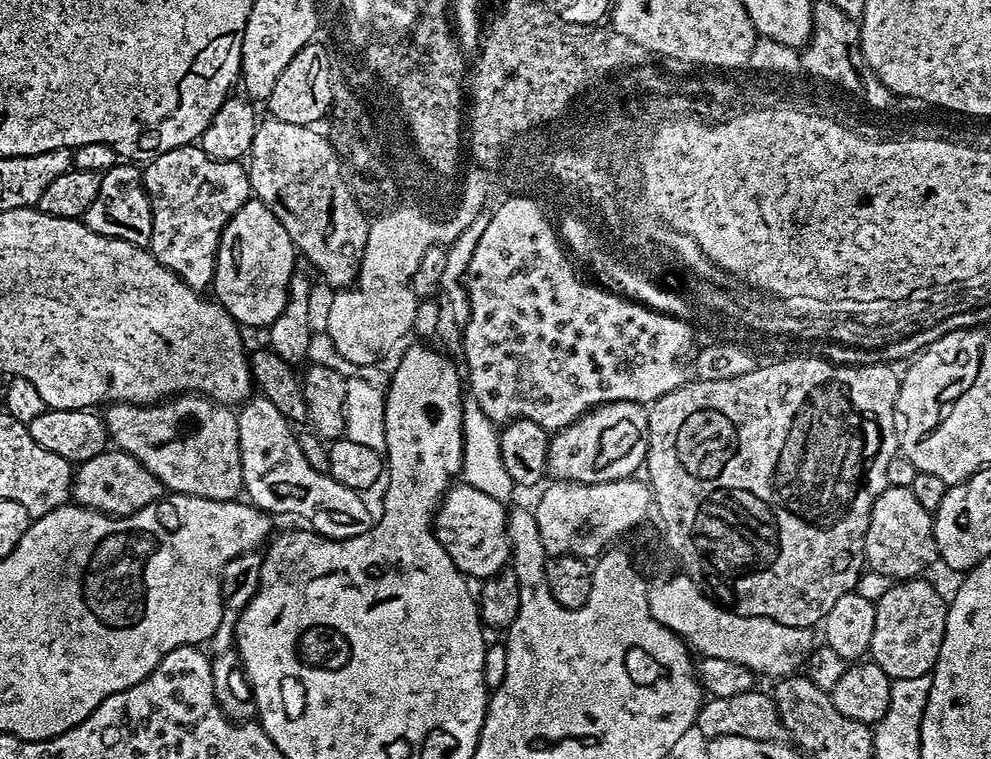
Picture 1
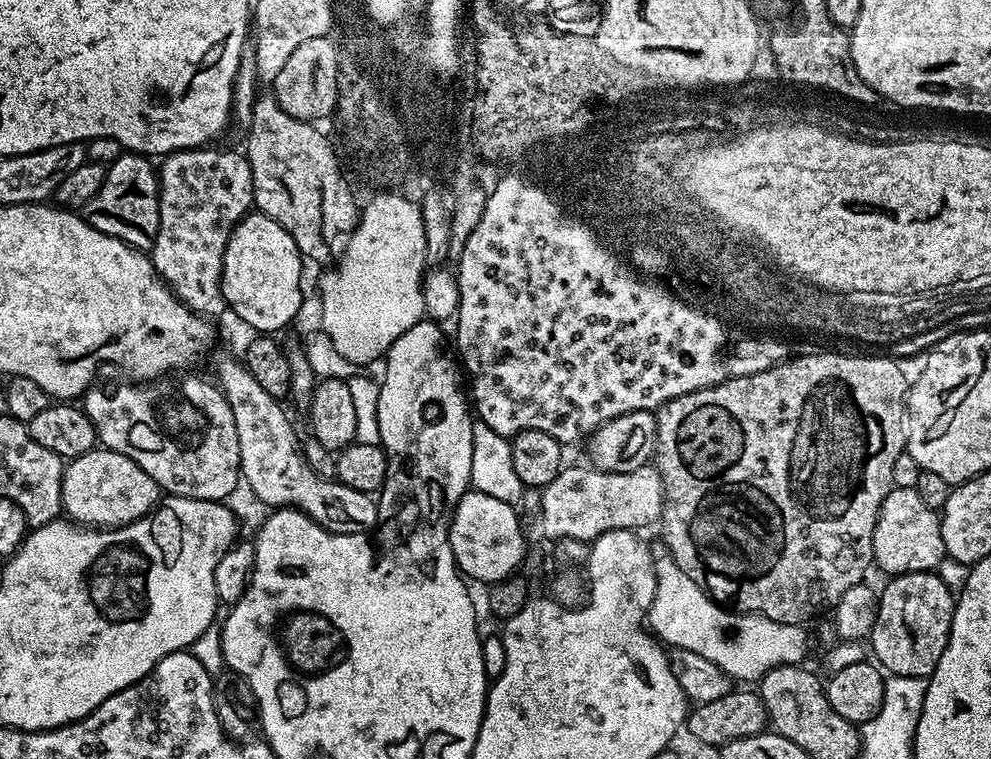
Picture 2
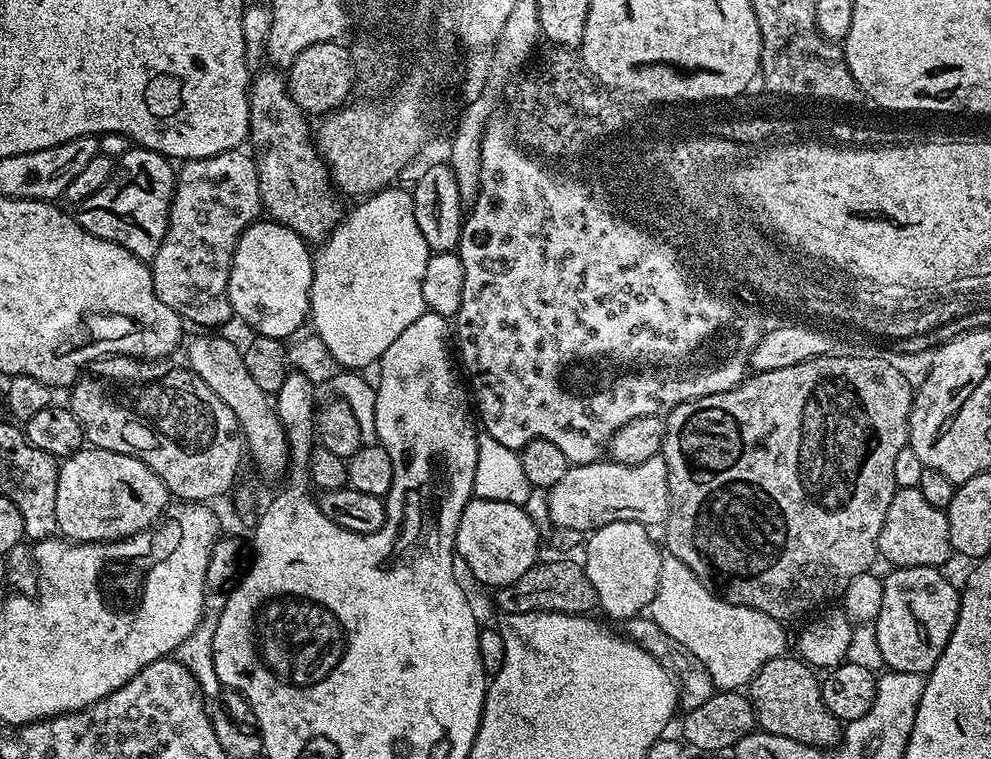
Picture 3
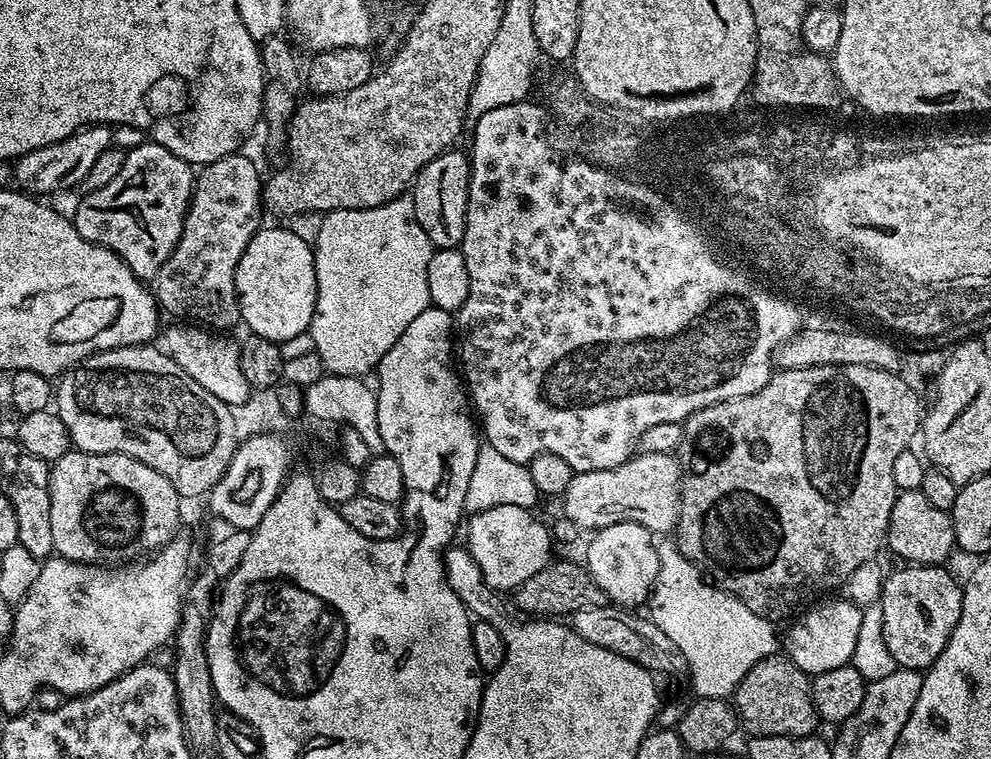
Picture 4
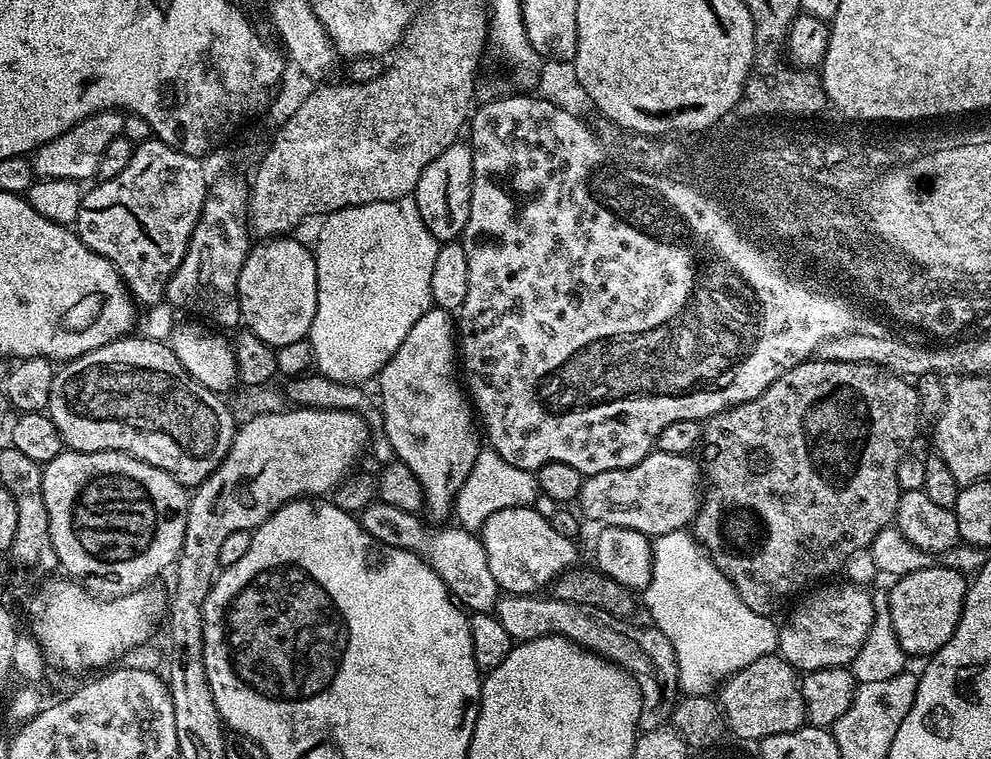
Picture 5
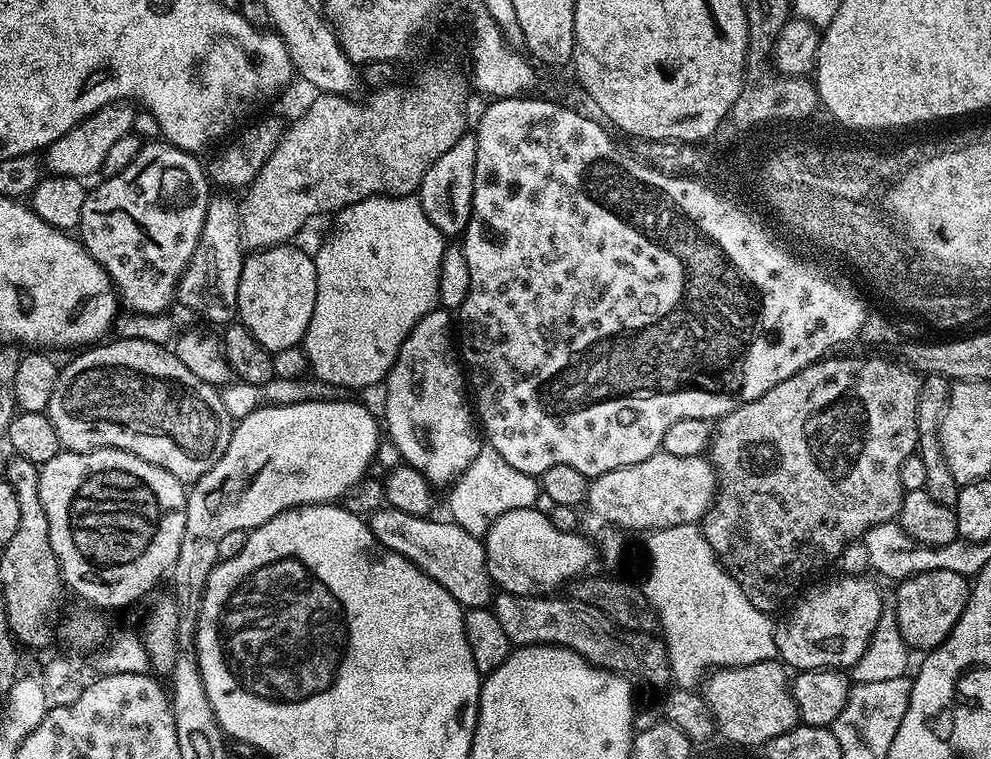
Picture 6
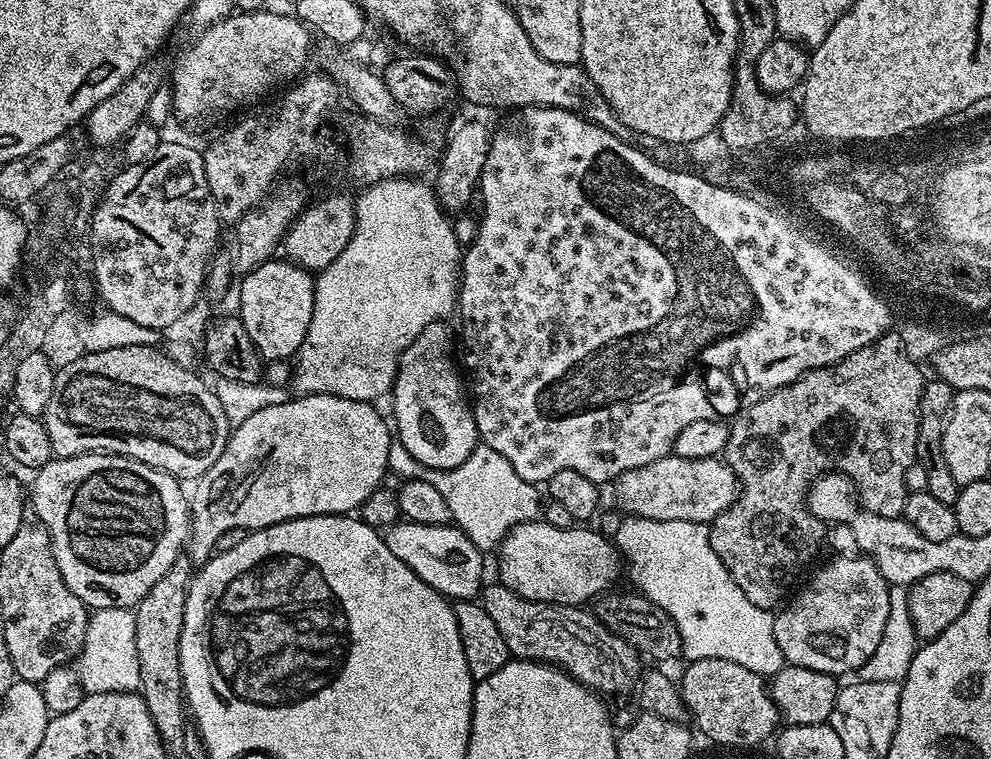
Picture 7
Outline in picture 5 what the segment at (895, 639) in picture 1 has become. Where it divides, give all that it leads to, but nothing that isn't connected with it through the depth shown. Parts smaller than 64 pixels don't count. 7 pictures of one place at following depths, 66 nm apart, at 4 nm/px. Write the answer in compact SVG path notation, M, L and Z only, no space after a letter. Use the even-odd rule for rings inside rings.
M929 566L922 570L914 570L899 577L893 583L896 585L888 588L894 634L897 635L898 644L908 658L931 657L932 653L946 646L960 621L969 581L965 573L947 566L939 567Z

